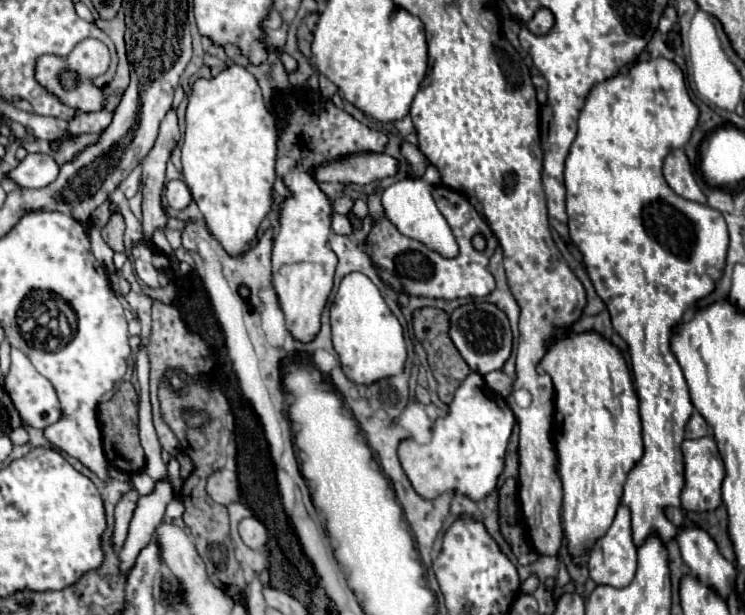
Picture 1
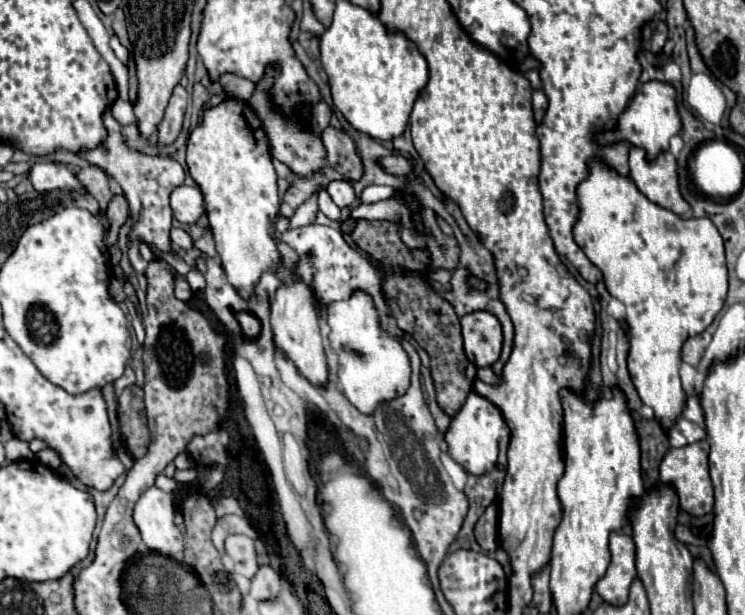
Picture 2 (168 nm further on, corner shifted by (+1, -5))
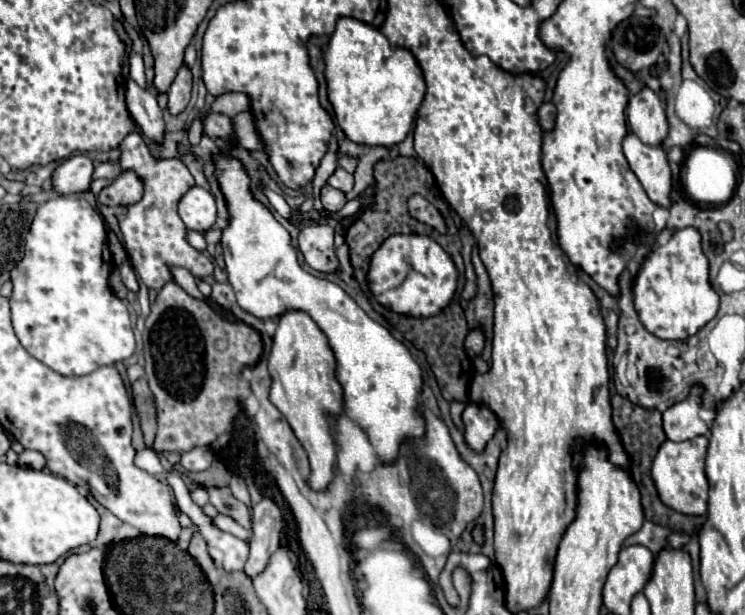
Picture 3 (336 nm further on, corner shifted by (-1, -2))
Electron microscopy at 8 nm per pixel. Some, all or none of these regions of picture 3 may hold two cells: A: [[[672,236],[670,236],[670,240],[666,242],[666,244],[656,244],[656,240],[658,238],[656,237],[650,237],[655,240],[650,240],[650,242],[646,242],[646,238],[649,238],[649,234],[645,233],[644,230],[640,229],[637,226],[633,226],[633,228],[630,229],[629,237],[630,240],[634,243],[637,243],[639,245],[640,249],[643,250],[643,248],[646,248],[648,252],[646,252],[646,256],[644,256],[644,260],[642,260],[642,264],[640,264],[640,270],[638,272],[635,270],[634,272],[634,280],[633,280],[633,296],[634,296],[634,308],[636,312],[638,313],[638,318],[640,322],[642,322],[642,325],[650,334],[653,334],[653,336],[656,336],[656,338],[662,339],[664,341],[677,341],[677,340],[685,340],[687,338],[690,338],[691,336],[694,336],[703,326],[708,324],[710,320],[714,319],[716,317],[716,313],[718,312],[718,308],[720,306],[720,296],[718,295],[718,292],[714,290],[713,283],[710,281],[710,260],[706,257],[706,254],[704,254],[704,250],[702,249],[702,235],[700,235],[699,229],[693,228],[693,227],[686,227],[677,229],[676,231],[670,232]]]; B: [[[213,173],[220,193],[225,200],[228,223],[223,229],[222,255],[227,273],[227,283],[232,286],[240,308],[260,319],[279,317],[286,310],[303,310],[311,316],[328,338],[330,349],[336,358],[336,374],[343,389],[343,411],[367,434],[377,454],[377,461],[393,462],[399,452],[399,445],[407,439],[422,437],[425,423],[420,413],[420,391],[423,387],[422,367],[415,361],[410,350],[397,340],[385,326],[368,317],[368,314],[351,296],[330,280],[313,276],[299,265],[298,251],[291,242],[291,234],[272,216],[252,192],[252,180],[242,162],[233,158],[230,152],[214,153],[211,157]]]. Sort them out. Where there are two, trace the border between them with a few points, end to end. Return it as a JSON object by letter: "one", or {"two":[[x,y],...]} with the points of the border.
{"A":"one","B":"one"}

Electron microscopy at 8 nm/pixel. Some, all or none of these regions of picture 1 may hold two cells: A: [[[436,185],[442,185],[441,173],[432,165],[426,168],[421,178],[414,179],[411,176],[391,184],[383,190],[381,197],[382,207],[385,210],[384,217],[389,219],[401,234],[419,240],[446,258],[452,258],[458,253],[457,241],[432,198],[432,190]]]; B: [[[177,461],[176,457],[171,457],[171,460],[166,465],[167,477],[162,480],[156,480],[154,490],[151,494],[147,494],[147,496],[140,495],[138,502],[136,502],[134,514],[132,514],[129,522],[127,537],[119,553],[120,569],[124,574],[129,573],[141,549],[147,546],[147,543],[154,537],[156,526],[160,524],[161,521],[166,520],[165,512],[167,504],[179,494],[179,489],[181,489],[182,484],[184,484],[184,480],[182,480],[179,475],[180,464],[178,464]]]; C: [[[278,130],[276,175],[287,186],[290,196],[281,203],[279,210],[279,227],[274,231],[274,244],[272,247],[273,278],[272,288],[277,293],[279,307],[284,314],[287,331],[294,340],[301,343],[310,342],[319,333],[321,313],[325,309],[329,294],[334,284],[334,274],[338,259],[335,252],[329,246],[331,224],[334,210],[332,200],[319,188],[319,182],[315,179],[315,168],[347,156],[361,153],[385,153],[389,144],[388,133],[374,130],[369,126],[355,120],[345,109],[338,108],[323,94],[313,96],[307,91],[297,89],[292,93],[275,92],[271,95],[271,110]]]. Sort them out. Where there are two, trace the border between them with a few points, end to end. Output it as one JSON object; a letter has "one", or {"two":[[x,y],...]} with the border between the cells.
{"A":"one","B":"one","C":"one"}

